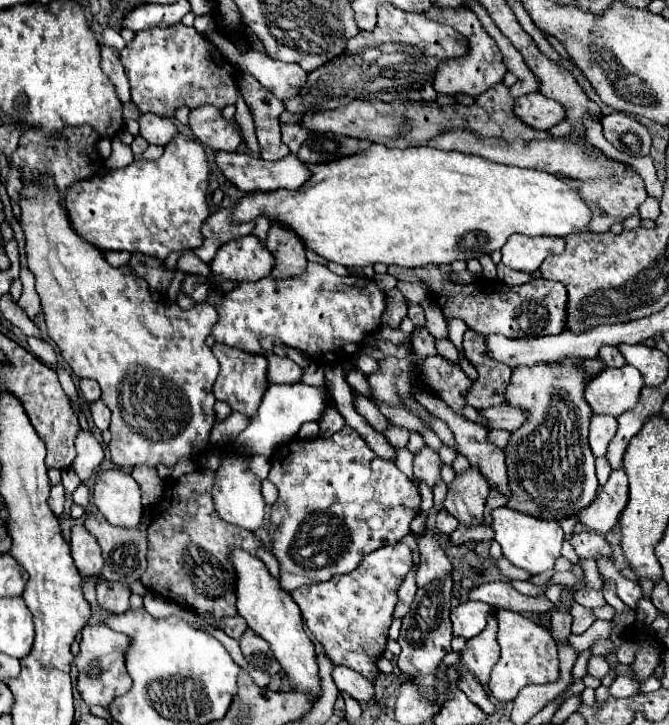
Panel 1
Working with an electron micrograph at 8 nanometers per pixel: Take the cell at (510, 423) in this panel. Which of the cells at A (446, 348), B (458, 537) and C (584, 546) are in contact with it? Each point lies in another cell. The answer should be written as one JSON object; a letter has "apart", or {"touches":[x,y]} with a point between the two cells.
{"A":"apart","B":"apart","C":"apart"}

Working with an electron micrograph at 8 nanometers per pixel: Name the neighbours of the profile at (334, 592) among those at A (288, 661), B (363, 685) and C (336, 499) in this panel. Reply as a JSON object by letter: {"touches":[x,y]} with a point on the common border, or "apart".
{"A":{"touches":[298,607]},"B":{"touches":[356,671]},"C":{"touches":[345,573]}}

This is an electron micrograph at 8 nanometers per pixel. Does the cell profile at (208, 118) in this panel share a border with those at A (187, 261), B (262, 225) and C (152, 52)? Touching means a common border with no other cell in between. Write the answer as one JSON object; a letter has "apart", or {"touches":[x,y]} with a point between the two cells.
{"A":"apart","B":"apart","C":{"touches":[207,104]}}

